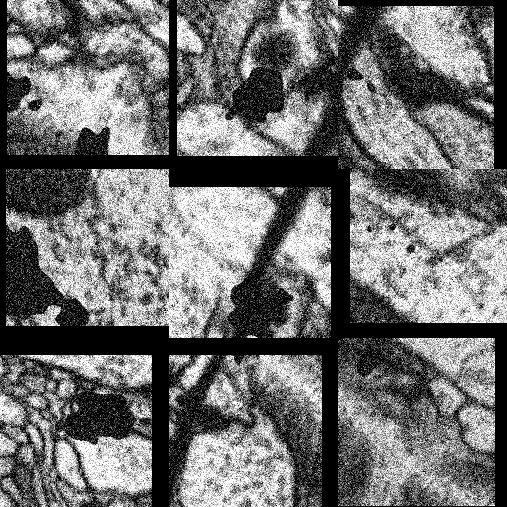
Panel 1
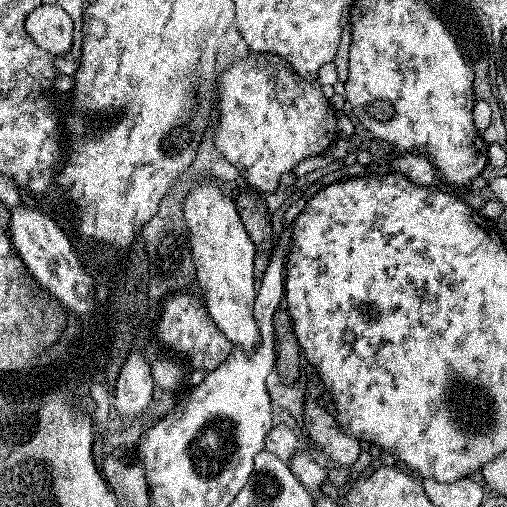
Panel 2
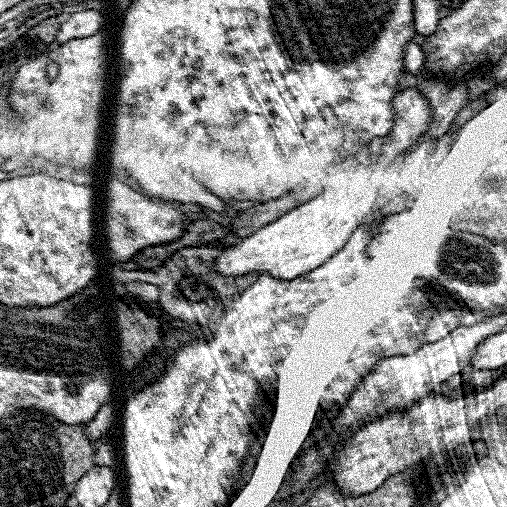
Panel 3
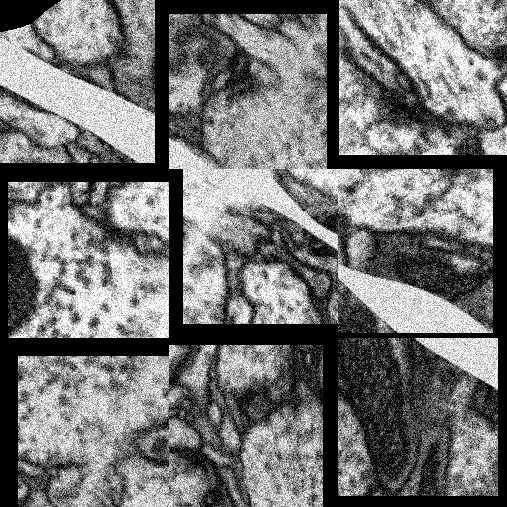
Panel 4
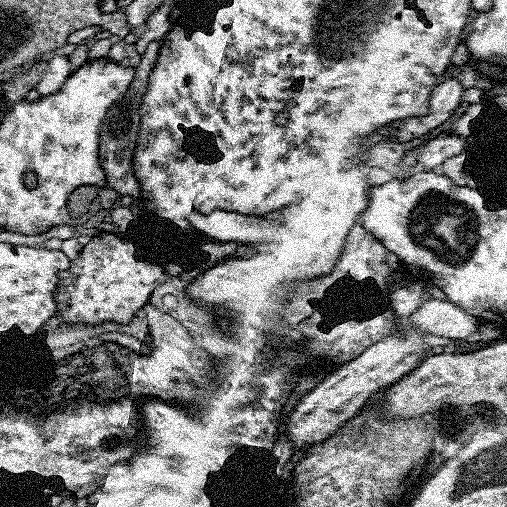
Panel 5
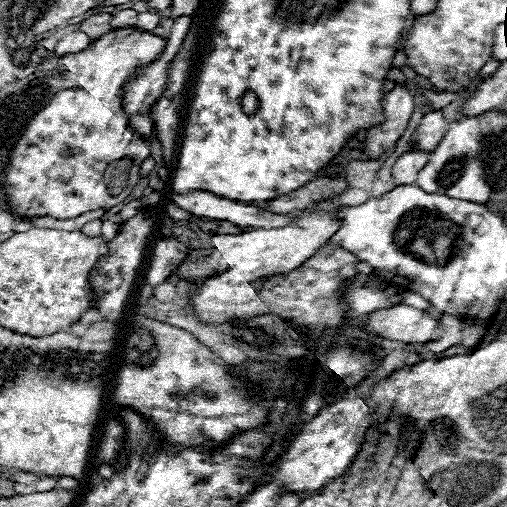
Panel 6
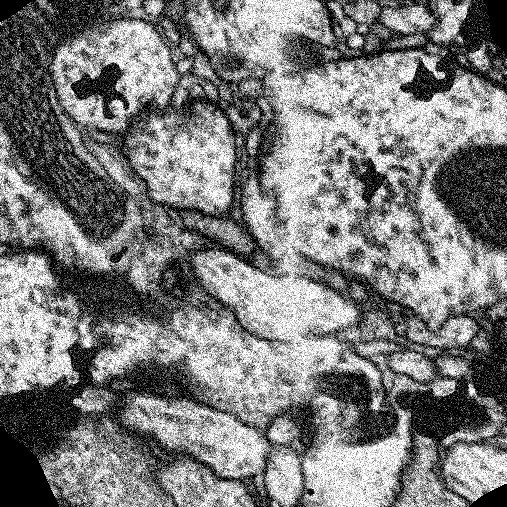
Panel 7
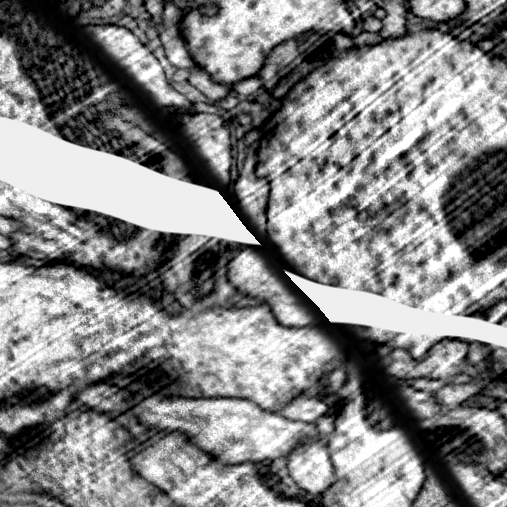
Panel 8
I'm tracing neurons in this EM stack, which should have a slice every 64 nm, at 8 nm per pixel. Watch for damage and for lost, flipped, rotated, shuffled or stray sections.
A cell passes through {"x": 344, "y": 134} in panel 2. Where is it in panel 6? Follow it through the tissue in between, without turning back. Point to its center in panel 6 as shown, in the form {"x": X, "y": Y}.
{"x": 132, "y": 209}

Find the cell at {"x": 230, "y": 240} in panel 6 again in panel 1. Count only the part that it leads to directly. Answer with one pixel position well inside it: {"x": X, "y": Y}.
{"x": 230, "y": 212}

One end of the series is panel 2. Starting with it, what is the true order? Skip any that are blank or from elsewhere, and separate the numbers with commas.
2, 6, 5, 7, 8, 3, 1, 4

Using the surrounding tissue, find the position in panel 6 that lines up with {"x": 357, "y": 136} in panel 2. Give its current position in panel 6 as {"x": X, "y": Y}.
{"x": 143, "y": 192}

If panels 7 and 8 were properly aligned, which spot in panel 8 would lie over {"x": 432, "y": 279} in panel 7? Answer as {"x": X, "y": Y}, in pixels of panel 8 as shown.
{"x": 424, "y": 289}

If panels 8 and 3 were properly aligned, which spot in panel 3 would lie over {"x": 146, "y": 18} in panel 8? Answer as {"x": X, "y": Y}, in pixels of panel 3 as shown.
{"x": 2, "y": 161}

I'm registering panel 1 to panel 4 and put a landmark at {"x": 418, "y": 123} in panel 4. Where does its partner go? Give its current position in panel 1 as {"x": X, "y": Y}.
{"x": 408, "y": 193}

